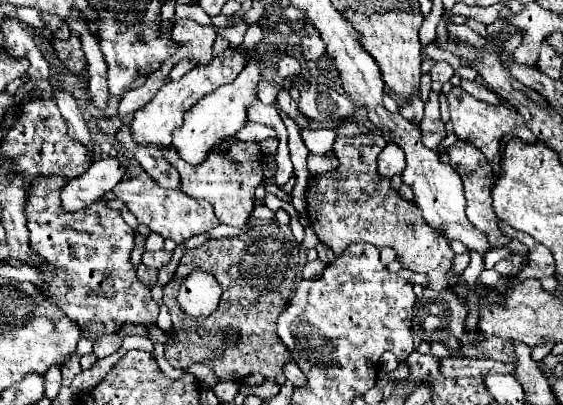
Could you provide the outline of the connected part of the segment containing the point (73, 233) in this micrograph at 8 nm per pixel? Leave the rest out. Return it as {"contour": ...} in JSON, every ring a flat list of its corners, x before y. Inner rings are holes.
{"contour":[[53,175,53,177,37,177,35,181,31,181,29,191,27,191,25,215,27,215,27,229,29,229,29,247,31,247,31,249,45,261,45,267,39,269,41,275,45,277,45,283,37,285,37,289,41,291,41,295,43,295,47,301,53,301,53,303,55,303,55,305,57,305,57,307,59,307,59,309,61,309,73,323,77,323,77,325,81,327,81,335,87,337,87,339,99,339,101,335,119,331,121,325,125,325,125,323,149,323,149,325,155,325,157,315,159,315,159,305,151,299,149,289,137,279,135,269,133,269,131,259,129,259,131,249,133,249,133,239,135,239,133,229,123,221,123,217,121,217,119,211,113,211,113,209,107,205,105,199,99,199,99,201,95,201,93,205,89,205,87,209,81,209,81,211,75,211,75,213,67,213,67,211,63,211,63,207,61,207,61,189,65,187,65,183,67,183,67,177,59,177,59,175]]}

